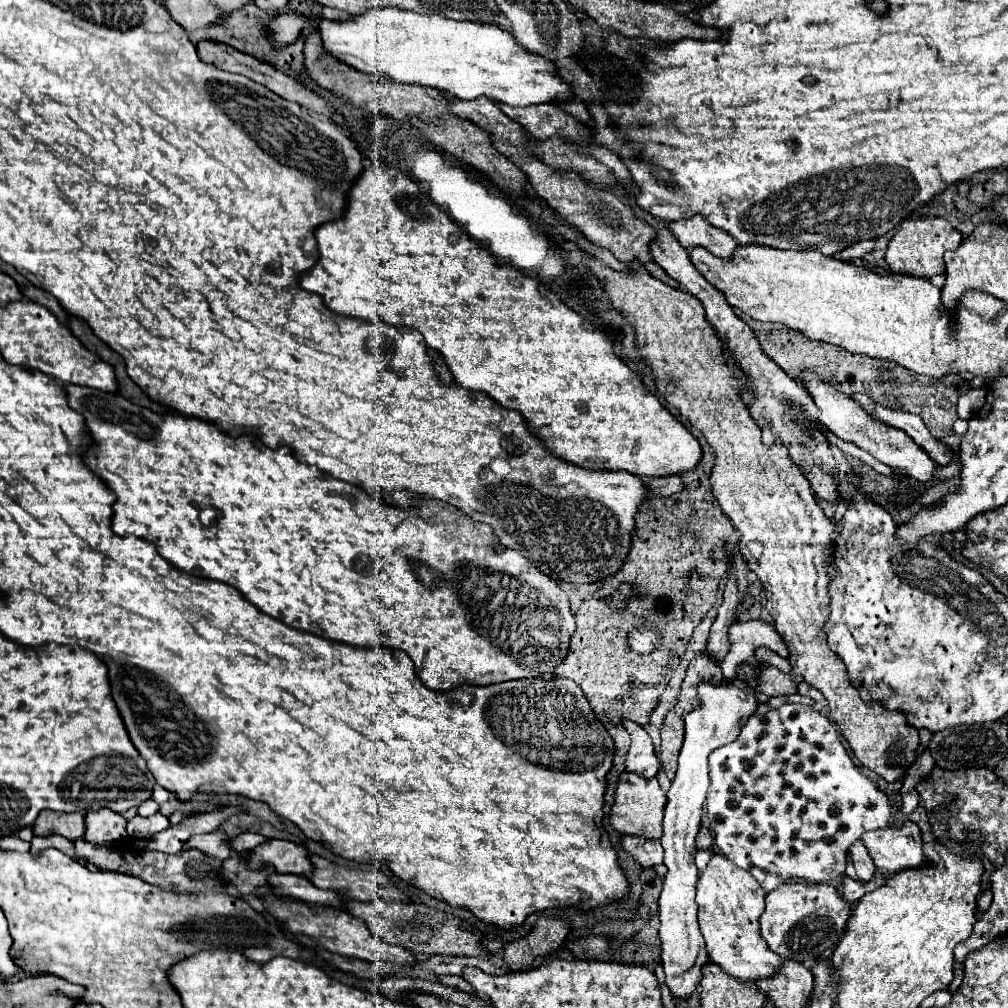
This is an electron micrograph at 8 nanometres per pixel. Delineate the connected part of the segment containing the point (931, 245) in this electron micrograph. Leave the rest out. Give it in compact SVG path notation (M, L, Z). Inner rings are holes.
M918 215L918 217L906 217L900 223L898 233L890 239L886 249L886 263L896 273L906 275L918 275L918 277L932 277L944 273L944 259L942 255L948 249L956 249L962 241L962 235L958 229L954 229L946 219L936 215Z

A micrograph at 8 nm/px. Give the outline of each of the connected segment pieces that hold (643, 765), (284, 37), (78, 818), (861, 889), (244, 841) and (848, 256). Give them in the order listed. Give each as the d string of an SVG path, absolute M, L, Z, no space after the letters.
M622 721L622 725L626 727L628 735L630 735L630 751L628 751L628 759L626 759L626 771L638 773L646 779L656 777L656 773L660 771L660 761L654 753L654 745L650 735L634 721Z
M282 13L270 23L270 27L274 29L274 37L270 41L276 49L280 49L280 47L286 47L286 45L294 43L300 37L300 33L306 27L306 21L300 15Z
M40 811L34 821L34 835L62 835L70 839L80 839L86 831L86 821L82 813L58 813L58 811Z
M876 875L874 881L870 881L870 883L862 883L862 881L854 881L854 879L850 879L850 877L844 877L842 897L844 897L846 901L850 901L850 905L856 905L868 891L884 885L884 881L886 881L886 877L882 877L882 875Z
M244 833L231 839L231 847L238 852L252 850L256 846L266 842L268 839L260 834Z
M860 241L860 243L854 243L852 247L848 247L846 251L842 249L840 253L836 253L834 257L838 257L838 259L842 259L842 261L852 261L852 259L858 259L858 257L862 257L862 253L864 251L870 251L870 247L874 247L874 241Z

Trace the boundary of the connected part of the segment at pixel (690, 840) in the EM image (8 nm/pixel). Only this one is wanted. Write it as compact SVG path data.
M736 679L732 683L700 683L698 697L702 699L702 705L688 713L684 717L686 721L686 737L684 745L678 757L678 771L672 781L672 787L668 791L668 803L664 807L664 835L662 835L662 847L664 847L664 865L668 867L668 873L664 877L662 893L660 893L660 947L662 947L662 965L666 973L666 985L670 987L672 995L678 999L688 997L702 973L702 965L708 961L708 951L696 921L696 881L698 881L698 869L694 865L696 855L696 835L700 831L700 819L704 815L704 801L710 787L708 779L708 755L734 741L738 737L742 725L746 719L756 711L758 701L754 699L754 693L750 685Z

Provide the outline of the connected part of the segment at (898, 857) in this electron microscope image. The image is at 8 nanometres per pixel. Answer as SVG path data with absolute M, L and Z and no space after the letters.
M906 821L902 827L886 827L866 831L864 847L870 851L878 871L900 871L904 867L920 867L924 863L922 837L916 823Z

